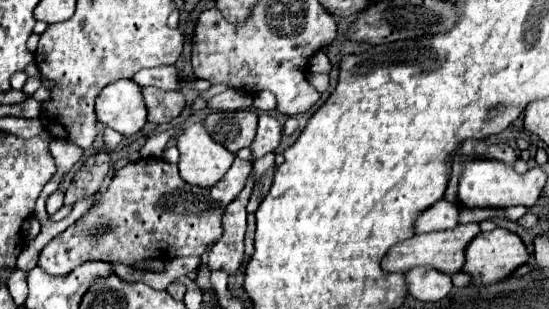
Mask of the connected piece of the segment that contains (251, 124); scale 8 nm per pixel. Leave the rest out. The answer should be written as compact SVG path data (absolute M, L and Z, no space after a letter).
M220 111L210 113L204 119L204 127L210 137L232 153L242 147L250 147L256 135L256 123L256 111Z

